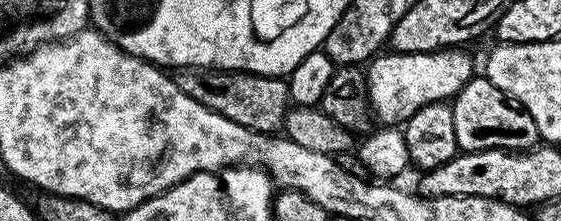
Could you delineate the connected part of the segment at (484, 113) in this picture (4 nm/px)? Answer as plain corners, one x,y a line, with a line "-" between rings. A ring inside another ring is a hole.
484,74
475,75
458,91
452,100
452,123
456,126
456,142
463,152
496,150
524,152
539,143
536,122
522,105
515,104
500,86
496,86

